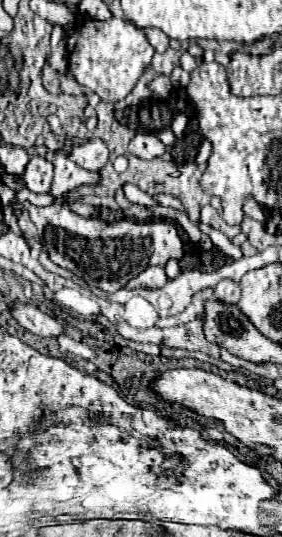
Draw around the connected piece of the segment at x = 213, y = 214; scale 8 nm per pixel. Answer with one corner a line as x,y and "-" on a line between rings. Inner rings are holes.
221,202
221,210
216,210
213,206
212,208
203,208
200,210
201,212
201,221
203,224
207,224
216,230
221,230
221,232
225,232
227,236
235,236
235,234
239,234
239,228
237,226
229,226
229,224
225,224
223,222
223,218
221,216
222,211
222,202
-
214,209
214,210
213,210

